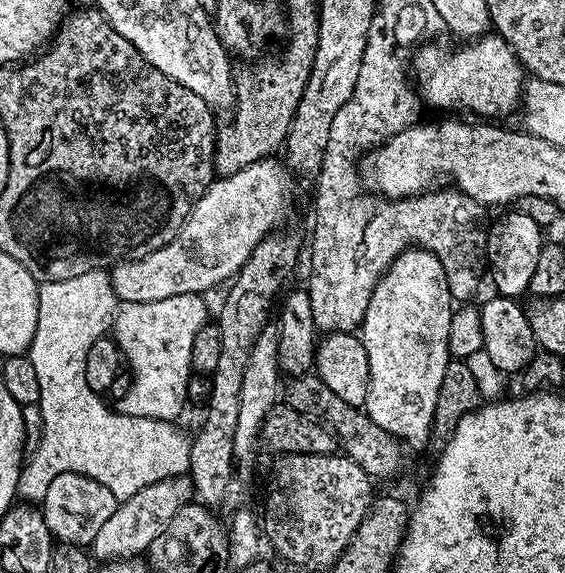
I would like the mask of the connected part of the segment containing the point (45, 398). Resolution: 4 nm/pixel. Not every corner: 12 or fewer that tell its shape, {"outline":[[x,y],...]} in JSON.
{"outline":[[104,268],[46,281],[27,356],[41,429],[17,484],[60,473],[118,499],[188,474],[190,434],[87,387],[112,330]]}

